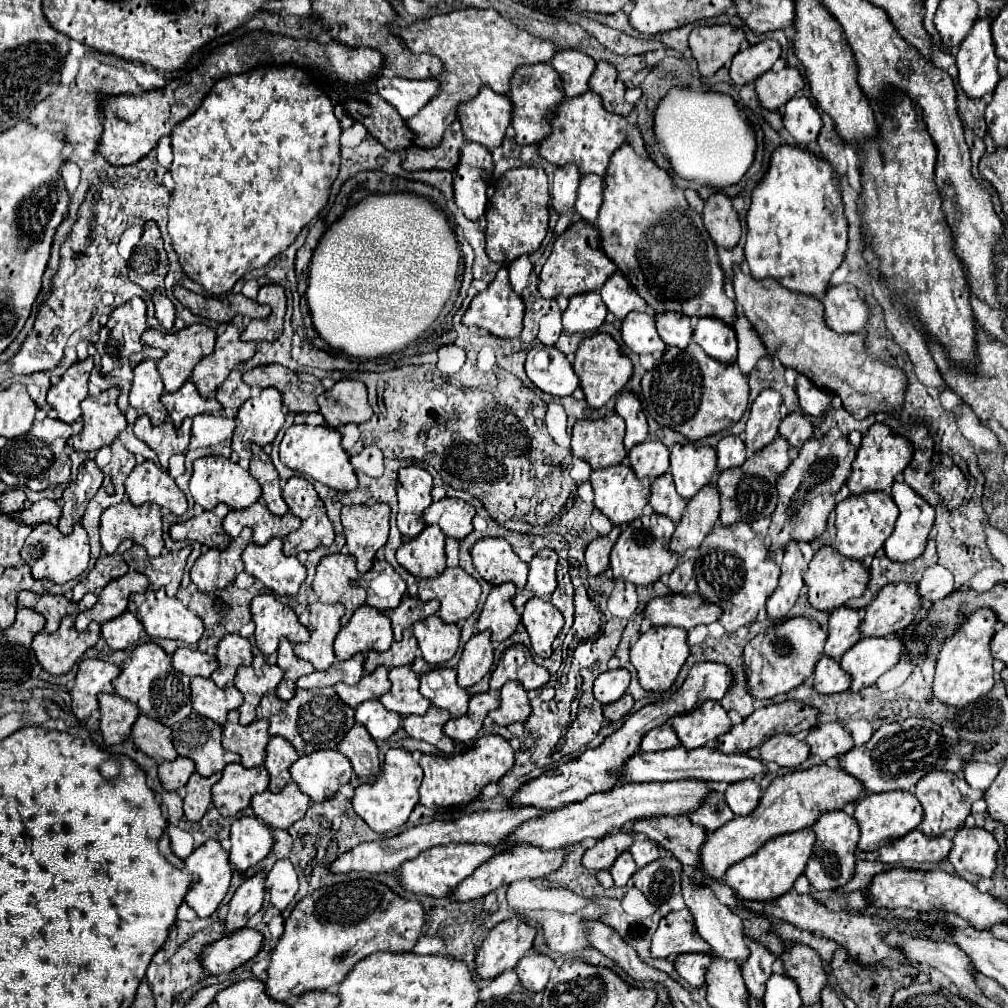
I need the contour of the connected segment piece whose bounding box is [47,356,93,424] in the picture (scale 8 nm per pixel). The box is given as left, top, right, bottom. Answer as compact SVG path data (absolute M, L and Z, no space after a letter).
M93 358L79 360L63 374L61 382L51 386L47 394L47 404L57 412L57 418L73 424L81 418L79 404L87 398L87 378L93 370Z

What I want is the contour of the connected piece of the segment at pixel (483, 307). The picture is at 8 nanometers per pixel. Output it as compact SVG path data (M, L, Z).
M501 268L495 280L489 284L485 292L479 292L461 322L465 326L479 326L489 330L497 338L517 338L523 328L523 312L525 304L521 296L517 296L509 284L507 268Z

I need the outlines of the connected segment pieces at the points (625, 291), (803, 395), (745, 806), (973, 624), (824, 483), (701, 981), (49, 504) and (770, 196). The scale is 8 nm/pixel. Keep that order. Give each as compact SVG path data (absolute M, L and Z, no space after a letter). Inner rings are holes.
M615 272L603 284L601 298L603 298L607 310L613 312L615 318L619 318L619 320L625 320L625 316L633 310L639 310L639 312L647 310L647 302L643 298L639 298L637 290L619 272Z
M799 376L797 378L797 396L799 396L799 404L803 408L805 414L815 416L815 418L825 418L825 412L831 406L831 394L819 390L809 378Z
M747 780L747 782L729 784L725 790L725 800L729 808L735 812L735 816L749 816L759 806L761 794L763 794L761 786L753 780Z
M977 610L951 638L947 638L937 658L933 680L935 698L949 706L967 706L993 690L993 656L989 652L989 642L995 634L995 622L993 610Z
M837 428L829 430L823 438L813 438L805 442L799 450L797 460L783 472L779 478L779 504L777 510L771 514L769 536L773 540L769 556L773 558L779 550L783 550L789 542L811 542L819 538L827 528L827 518L837 506L837 492L847 482L851 474L851 464L855 460L855 448L847 442L847 436L841 434Z
M681 954L675 960L675 970L681 978L685 978L691 986L705 986L705 974L711 964L709 954Z
M45 498L45 500L39 500L39 502L31 504L29 508L21 510L19 516L21 516L21 522L31 524L31 526L37 526L43 522L57 524L57 520L61 518L61 506L55 500Z
M789 144L777 148L773 152L765 178L753 190L751 208L747 212L745 260L751 268L751 276L755 280L771 276L777 278L789 290L811 296L825 296L831 274L841 266L845 250L847 250L847 220L843 216L841 194L833 186L829 162L811 156L805 148L795 148Z

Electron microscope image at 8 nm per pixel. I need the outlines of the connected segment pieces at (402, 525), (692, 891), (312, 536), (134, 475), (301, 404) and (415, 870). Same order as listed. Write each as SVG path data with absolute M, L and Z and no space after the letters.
M419 466L399 470L399 514L397 528L403 536L415 538L425 528L423 510L431 504L431 474Z
M683 874L683 898L687 908L691 910L695 924L697 924L697 932L701 934L701 938L705 942L711 944L711 954L713 958L725 958L725 960L735 960L739 966L749 958L749 946L745 942L743 936L743 924L741 918L731 912L725 904L721 904L715 894L711 892L709 886L697 886L693 878L689 878L687 874Z
M301 476L289 478L283 486L283 500L287 502L289 510L301 518L301 528L283 540L283 552L287 556L333 544L333 524L329 522L325 506L311 482Z
M145 460L143 464L133 468L133 472L125 480L125 490L135 506L155 502L171 510L173 514L187 512L185 494L179 490L169 472L151 460Z
M267 364L243 374L243 382L257 388L277 388L291 412L319 412L317 396L325 392L319 378L293 372L281 364Z
M459 842L459 844L447 844L447 846L435 846L431 850L425 850L423 854L419 854L413 860L403 862L403 866L399 866L397 878L399 884L413 894L427 894L433 898L443 898L447 894L451 894L451 890L463 882L467 876L473 874L473 870L477 866L481 866L481 862L485 862L487 858L491 858L495 854L495 850L491 850L491 846L483 846L483 844L471 844L471 842Z

